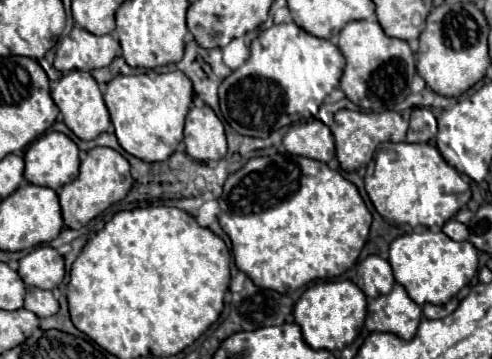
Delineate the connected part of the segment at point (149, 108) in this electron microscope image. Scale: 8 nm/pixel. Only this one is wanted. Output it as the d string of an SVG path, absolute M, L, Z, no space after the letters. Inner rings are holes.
M179 70L165 74L117 74L107 84L105 104L121 148L143 162L161 162L183 140L185 116L193 104L193 86Z

